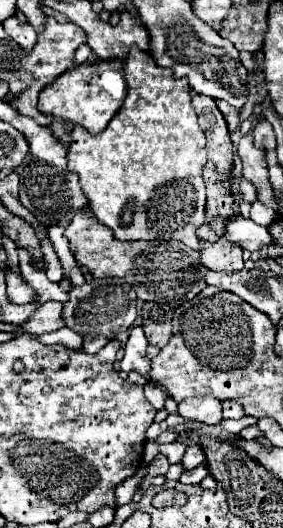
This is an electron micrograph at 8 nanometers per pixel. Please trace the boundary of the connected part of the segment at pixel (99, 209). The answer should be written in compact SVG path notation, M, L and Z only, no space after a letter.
M131 46L125 60L127 98L109 126L99 136L87 136L83 128L73 128L73 142L67 152L67 168L79 174L85 196L91 202L91 214L113 230L117 240L181 240L193 250L201 250L195 240L195 228L205 222L205 184L201 178L205 166L205 132L197 124L191 106L191 88L187 78L175 78L173 68L157 66L149 52Z

